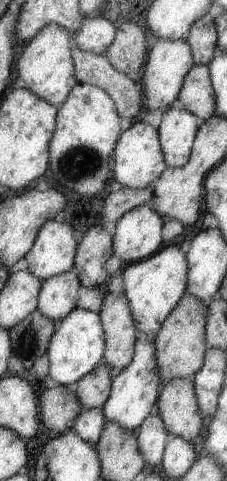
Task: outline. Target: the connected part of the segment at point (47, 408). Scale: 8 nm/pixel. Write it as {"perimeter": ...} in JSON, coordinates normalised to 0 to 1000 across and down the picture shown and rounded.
{"perimeter":[[[308,802],[207,807],[172,825],[189,879],[220,894],[251,892],[269,902],[322,888],[357,850],[370,850],[357,836],[339,834],[335,813],[304,813],[304,807]]]}

